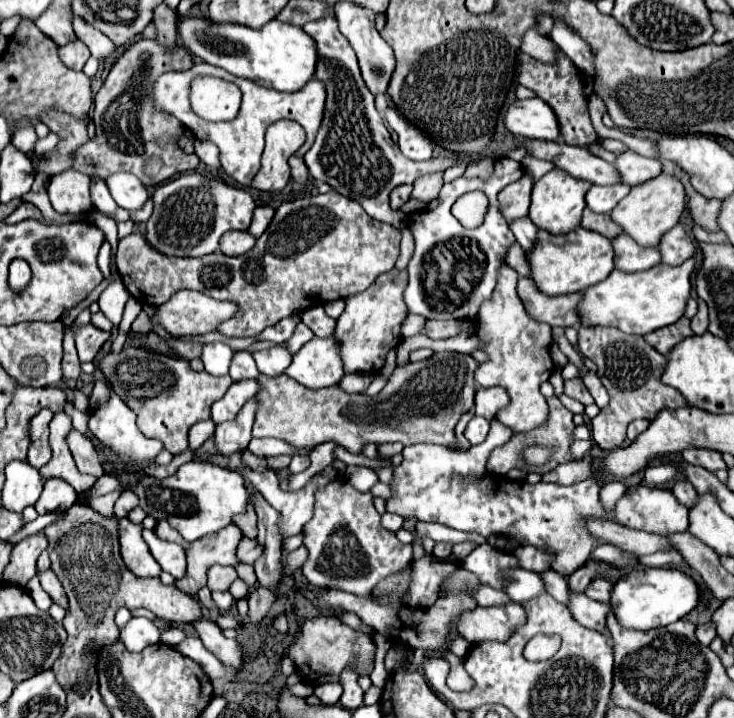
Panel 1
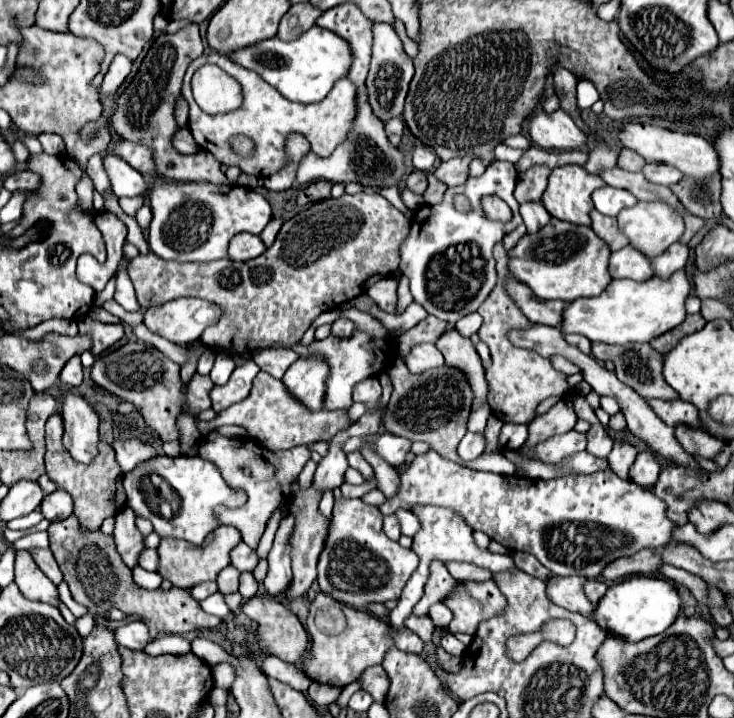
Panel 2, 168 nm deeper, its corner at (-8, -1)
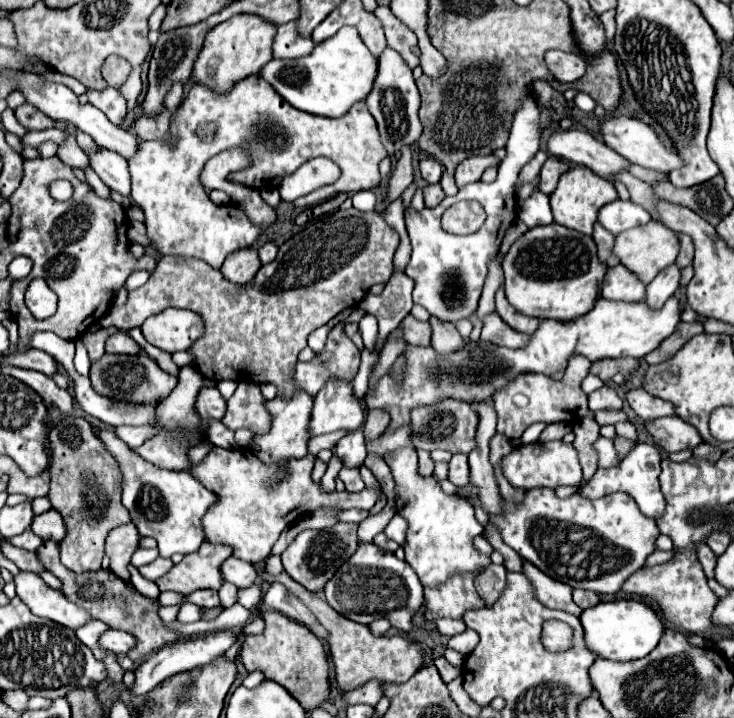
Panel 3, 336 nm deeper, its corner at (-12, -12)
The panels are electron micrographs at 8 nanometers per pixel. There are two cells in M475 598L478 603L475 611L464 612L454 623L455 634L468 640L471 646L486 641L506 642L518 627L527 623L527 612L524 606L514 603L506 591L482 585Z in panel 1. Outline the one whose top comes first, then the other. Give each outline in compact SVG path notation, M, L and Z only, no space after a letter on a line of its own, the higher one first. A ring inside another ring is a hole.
M482 585L475 595L478 605L484 608L507 607L513 600L506 591L495 590L488 585Z
M513 601L507 607L484 608L478 605L475 611L464 612L456 619L456 635L474 645L486 641L506 642L516 629L527 623L524 606Z

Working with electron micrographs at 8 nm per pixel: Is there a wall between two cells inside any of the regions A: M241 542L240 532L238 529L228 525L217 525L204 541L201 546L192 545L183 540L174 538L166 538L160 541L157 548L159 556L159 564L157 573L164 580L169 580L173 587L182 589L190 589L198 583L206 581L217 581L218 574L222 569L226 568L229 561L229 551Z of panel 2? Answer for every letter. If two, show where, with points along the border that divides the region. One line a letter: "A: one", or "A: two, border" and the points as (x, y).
A: one

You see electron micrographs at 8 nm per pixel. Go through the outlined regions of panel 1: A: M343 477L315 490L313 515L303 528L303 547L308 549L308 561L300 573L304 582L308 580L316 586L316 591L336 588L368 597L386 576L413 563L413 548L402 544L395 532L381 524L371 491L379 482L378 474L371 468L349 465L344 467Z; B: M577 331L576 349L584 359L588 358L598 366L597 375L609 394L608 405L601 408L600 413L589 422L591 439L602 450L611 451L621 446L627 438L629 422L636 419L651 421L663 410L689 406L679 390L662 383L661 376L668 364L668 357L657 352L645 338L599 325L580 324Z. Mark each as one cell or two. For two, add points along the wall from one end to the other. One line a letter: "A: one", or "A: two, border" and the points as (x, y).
A: two, border (343, 478), (359, 491), (371, 491)
B: one

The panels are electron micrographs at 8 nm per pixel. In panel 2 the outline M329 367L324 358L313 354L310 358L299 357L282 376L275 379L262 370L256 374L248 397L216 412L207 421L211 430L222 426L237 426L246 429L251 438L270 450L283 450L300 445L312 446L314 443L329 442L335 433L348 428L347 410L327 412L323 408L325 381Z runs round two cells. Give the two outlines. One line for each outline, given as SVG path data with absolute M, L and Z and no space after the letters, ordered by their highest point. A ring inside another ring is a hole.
M313 354L310 358L299 357L284 373L281 381L299 404L309 411L318 412L323 408L328 375L329 367L324 358Z
M262 370L256 374L248 397L216 412L207 423L211 430L231 425L246 429L251 438L257 439L260 445L270 450L290 449L300 445L312 446L320 441L329 442L335 433L348 428L351 424L347 410L327 412L322 408L318 412L309 411L288 393L280 379L275 379Z

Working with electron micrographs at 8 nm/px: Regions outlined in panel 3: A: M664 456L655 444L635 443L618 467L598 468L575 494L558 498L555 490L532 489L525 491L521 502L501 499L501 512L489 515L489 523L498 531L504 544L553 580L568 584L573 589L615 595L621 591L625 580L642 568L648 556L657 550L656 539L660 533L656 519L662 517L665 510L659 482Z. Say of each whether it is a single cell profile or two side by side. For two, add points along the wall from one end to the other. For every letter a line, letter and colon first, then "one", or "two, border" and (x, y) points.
A: two, border (578, 492), (594, 498), (613, 491), (624, 491), (645, 515), (655, 519)

